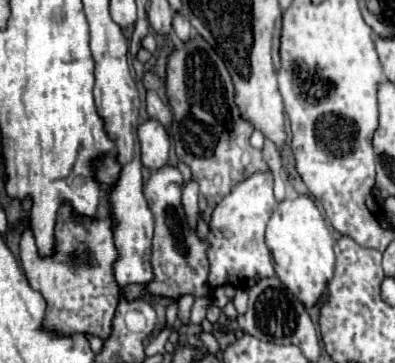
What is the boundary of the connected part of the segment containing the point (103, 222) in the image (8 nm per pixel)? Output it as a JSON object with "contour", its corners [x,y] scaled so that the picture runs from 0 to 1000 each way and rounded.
{"contour":[[[263,545],[238,606],[182,595],[172,567],[152,573],[142,617],[142,694],[127,711],[96,705],[81,639],[66,634],[51,661],[51,716],[76,788],[116,826],[116,865],[106,882],[111,909],[152,926],[228,915],[258,937],[273,931],[289,848],[299,837],[299,788],[284,771],[294,683],[284,667],[278,584]]]}

